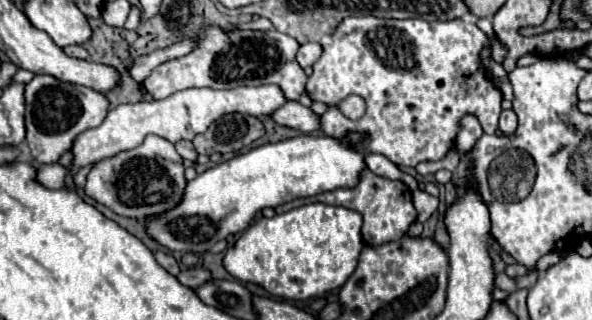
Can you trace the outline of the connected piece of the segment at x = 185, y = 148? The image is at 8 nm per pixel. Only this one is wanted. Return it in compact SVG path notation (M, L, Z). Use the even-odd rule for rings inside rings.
M179 141L175 147L177 147L177 153L183 159L189 159L189 161L195 161L197 159L197 151L195 151L195 147L193 147L191 141Z

